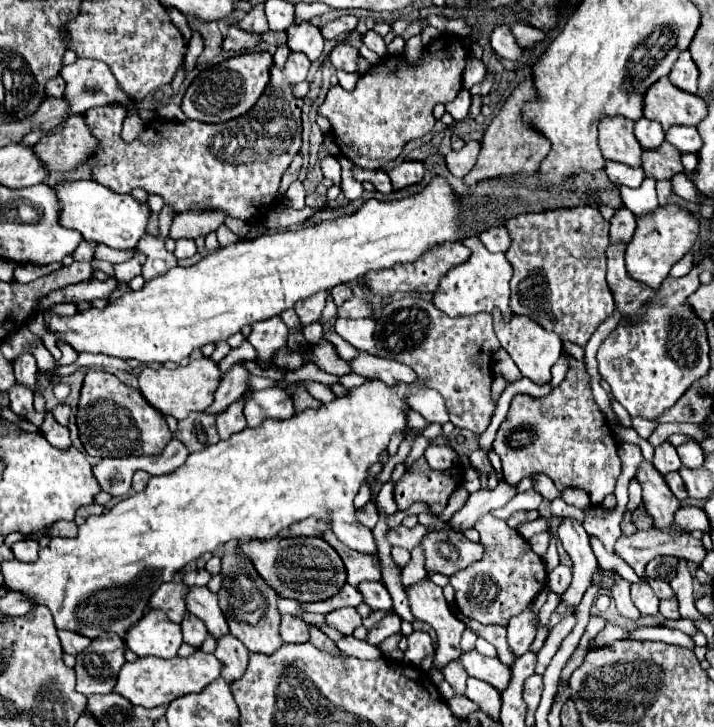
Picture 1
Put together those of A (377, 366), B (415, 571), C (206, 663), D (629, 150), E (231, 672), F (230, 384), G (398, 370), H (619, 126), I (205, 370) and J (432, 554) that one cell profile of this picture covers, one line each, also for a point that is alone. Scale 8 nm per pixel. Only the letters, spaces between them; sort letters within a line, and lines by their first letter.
A G
B
C
D H
E
F
I
J

